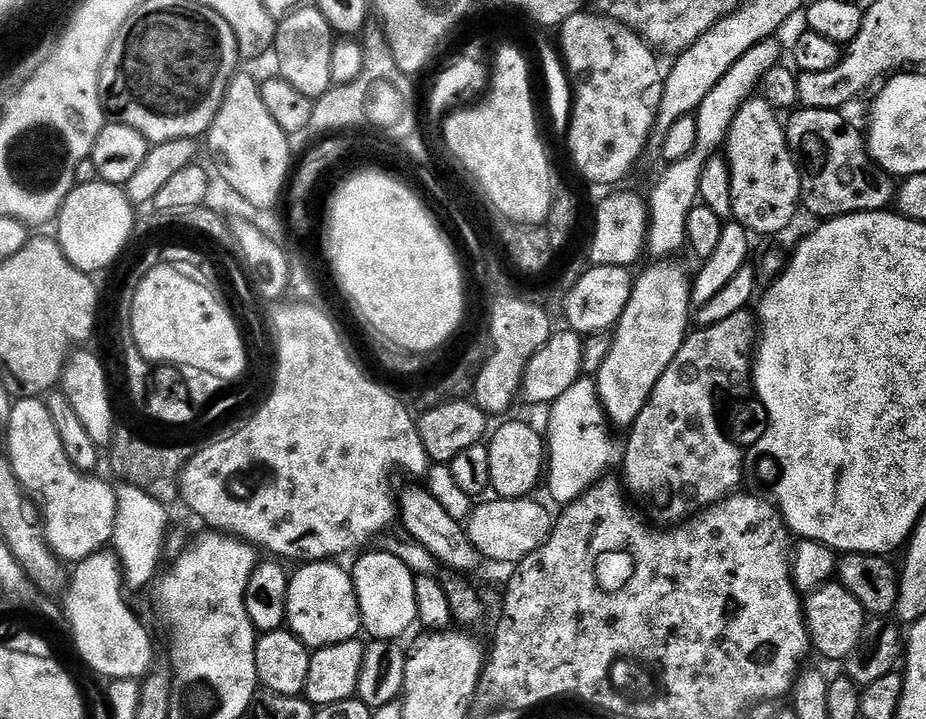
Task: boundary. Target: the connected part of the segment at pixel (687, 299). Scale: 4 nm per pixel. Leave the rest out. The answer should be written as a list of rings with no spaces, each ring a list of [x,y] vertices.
[[[654,262],[641,276],[635,277],[630,302],[626,302],[626,310],[622,318],[611,333],[609,352],[600,369],[595,372],[596,390],[600,395],[600,405],[604,408],[607,423],[617,424],[621,430],[632,427],[632,423],[642,414],[642,406],[650,398],[654,386],[658,386],[658,378],[666,374],[666,366],[674,362],[674,354],[682,350],[682,342],[687,338],[690,325],[690,307],[692,303],[692,289],[689,273],[684,273],[676,262]]]

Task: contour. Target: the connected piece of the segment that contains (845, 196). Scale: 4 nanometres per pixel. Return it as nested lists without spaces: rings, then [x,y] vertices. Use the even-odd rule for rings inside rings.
[[[801,107],[786,120],[788,149],[800,175],[800,199],[819,218],[878,212],[894,200],[893,177],[875,167],[866,153],[866,140],[840,110]]]

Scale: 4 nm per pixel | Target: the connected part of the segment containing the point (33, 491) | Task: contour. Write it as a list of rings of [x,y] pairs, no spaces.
[[[43,399],[16,400],[11,405],[6,430],[6,453],[13,474],[42,513],[43,537],[53,557],[77,562],[105,551],[112,535],[118,532],[116,488],[99,480],[99,475],[78,471],[70,458],[66,458],[66,450],[62,450],[58,430],[54,430],[50,410],[46,410]]]

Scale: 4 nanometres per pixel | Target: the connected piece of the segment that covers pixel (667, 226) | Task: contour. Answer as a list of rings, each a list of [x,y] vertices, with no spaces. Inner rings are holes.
[[[776,38],[763,40],[758,42],[758,46],[746,50],[746,54],[742,54],[742,58],[738,58],[738,62],[734,62],[734,66],[726,70],[718,86],[714,86],[714,90],[710,90],[706,98],[702,98],[702,106],[696,108],[694,115],[698,122],[698,138],[694,142],[694,150],[690,150],[686,158],[668,164],[660,176],[660,181],[653,186],[652,193],[646,196],[648,205],[646,252],[649,257],[652,255],[654,256],[652,258],[672,258],[680,247],[682,249],[685,247],[687,216],[700,199],[700,179],[706,162],[725,147],[728,128],[734,122],[740,107],[746,101],[753,99],[755,92],[752,91],[755,88],[757,91],[763,85],[765,74],[781,63],[778,41]]]

